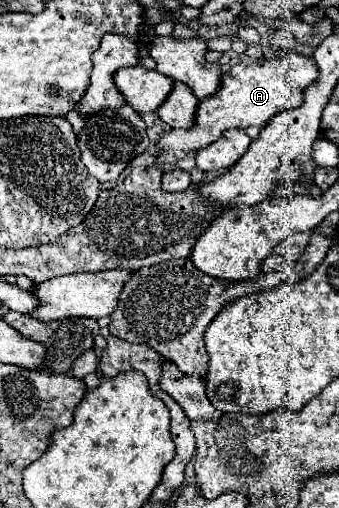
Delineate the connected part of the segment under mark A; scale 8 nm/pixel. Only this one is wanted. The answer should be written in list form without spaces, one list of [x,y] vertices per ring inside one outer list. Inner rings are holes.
[[[289,51],[287,55],[271,61],[263,61],[257,65],[235,65],[227,73],[223,73],[221,89],[211,95],[209,99],[203,99],[197,109],[195,125],[191,129],[171,129],[163,133],[159,147],[159,161],[161,163],[175,163],[183,159],[189,151],[197,151],[201,147],[207,147],[209,143],[217,141],[223,131],[227,129],[247,129],[249,125],[265,127],[273,115],[295,109],[303,105],[303,91],[315,83],[319,77],[317,65],[311,55],[303,55],[299,51]]]

